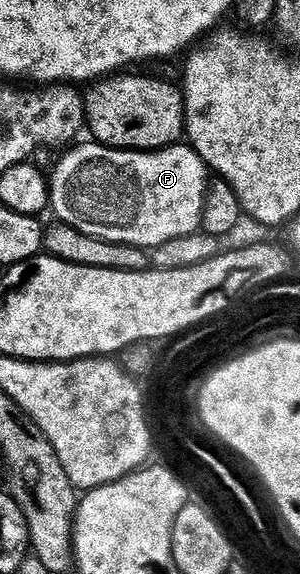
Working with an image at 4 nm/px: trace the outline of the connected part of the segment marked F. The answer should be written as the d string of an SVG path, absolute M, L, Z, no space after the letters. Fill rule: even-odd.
M176 143L166 149L150 151L111 149L108 145L90 144L76 144L71 147L76 149L68 148L68 153L56 163L55 170L50 170L49 209L59 216L56 218L62 224L77 227L77 231L102 241L137 245L148 251L156 249L161 243L169 243L169 239L181 239L185 235L200 232L209 170L199 152L191 148L190 144Z

